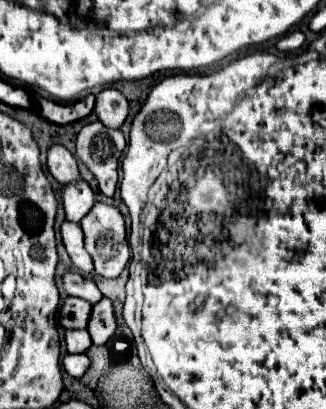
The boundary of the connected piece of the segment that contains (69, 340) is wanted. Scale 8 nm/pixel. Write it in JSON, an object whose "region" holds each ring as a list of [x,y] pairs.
{"region":[[[66,330],[66,348],[70,354],[84,354],[92,346],[86,330]]]}

